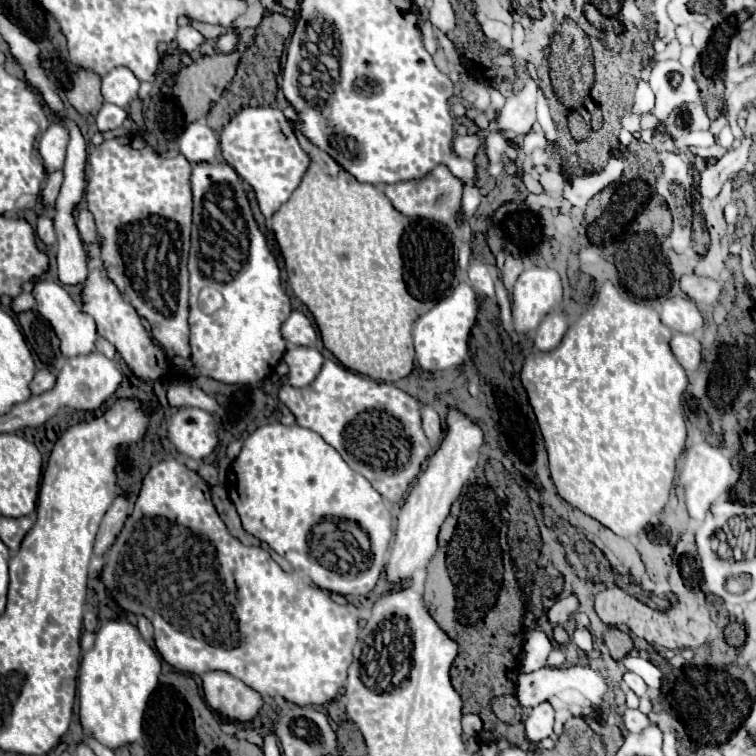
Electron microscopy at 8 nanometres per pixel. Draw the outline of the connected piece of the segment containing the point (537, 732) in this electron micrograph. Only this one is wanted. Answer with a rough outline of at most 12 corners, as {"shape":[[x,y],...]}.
{"shape":[[534,706],[524,722],[530,742],[552,736],[554,708]]}

